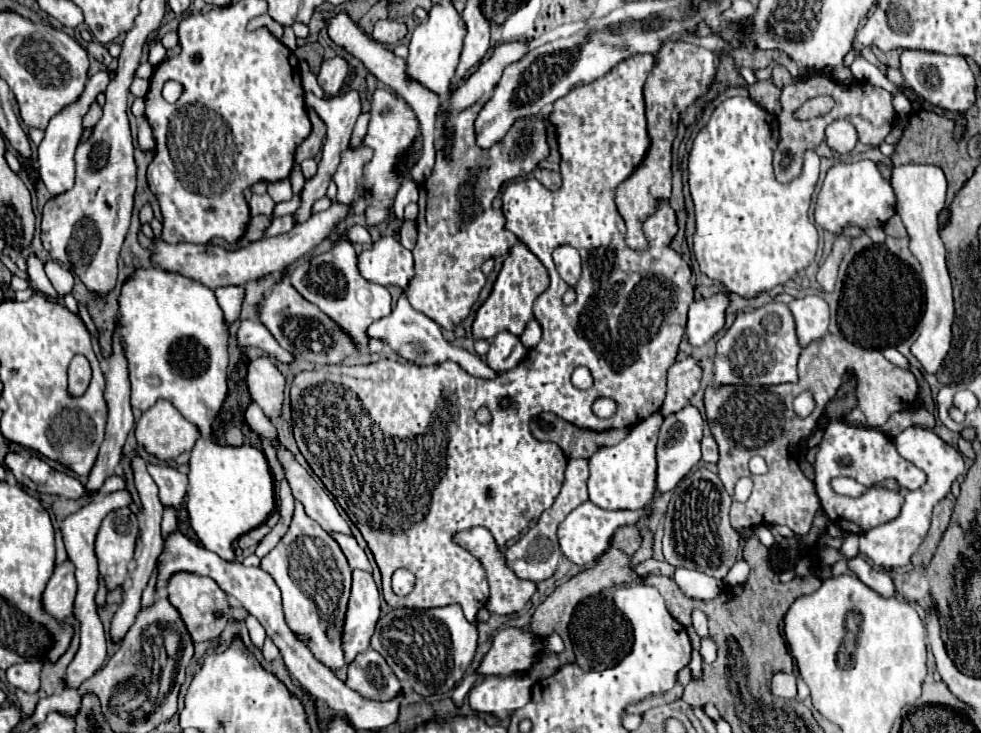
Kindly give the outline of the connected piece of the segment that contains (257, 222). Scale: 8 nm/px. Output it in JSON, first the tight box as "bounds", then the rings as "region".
{"bounds":[245,215,271,241],"region":[[[257,215],[257,217],[253,217],[251,221],[249,221],[249,225],[247,225],[247,231],[245,231],[245,237],[247,237],[247,241],[257,241],[261,235],[263,235],[263,231],[265,231],[265,227],[271,223],[271,219],[267,217],[267,215]]]}

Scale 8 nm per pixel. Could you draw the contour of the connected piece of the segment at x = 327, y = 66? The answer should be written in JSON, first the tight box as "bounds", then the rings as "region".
{"bounds":[317,57,347,99],"region":[[[333,57],[323,61],[321,73],[317,75],[317,81],[325,93],[325,99],[335,97],[343,85],[343,79],[347,75],[347,63],[341,57]]]}

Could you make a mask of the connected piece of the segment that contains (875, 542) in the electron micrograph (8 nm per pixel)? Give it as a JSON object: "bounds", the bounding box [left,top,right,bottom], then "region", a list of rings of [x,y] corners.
{"bounds":[859,427,965,567],"region":[[[909,427],[903,433],[899,433],[895,439],[897,451],[911,461],[915,467],[925,471],[927,481],[921,489],[917,491],[907,491],[905,493],[905,503],[897,515],[897,519],[883,523],[879,527],[873,527],[859,535],[859,553],[867,557],[875,567],[903,567],[909,563],[911,555],[917,551],[921,545],[925,533],[929,531],[929,521],[931,521],[931,509],[949,493],[951,483],[965,471],[963,467],[963,457],[957,449],[947,445],[943,439],[939,439],[933,431],[921,429],[921,427]]]}

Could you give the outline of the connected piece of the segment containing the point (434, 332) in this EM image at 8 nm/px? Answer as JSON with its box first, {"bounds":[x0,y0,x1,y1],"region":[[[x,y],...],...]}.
{"bounds":[365,295,499,379],"region":[[[405,295],[399,297],[399,303],[391,311],[391,315],[387,315],[387,317],[377,319],[375,323],[371,323],[367,327],[367,331],[365,331],[365,335],[367,335],[367,339],[379,339],[379,341],[387,343],[391,347],[391,351],[399,353],[407,363],[413,363],[413,365],[419,365],[419,367],[439,365],[439,363],[445,363],[445,361],[455,361],[455,363],[459,363],[473,377],[481,377],[481,379],[495,379],[495,377],[499,377],[499,373],[495,369],[491,369],[481,357],[471,355],[465,349],[451,345],[441,335],[441,331],[437,329],[437,323],[433,319],[429,319],[427,315],[415,311],[409,305],[409,301],[407,301]]]}

